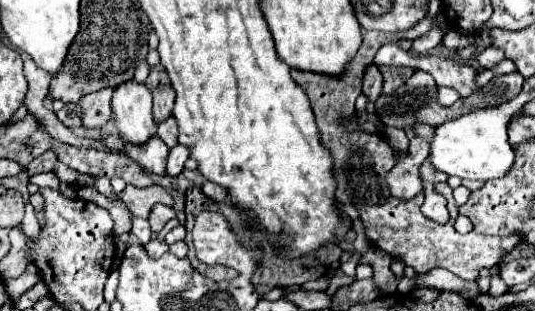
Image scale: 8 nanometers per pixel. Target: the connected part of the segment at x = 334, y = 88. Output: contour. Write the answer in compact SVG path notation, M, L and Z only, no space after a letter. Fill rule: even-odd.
M427 18L425 22L413 26L413 30L401 32L401 34L381 34L381 32L365 32L363 44L357 52L357 56L349 62L345 68L343 76L323 76L315 72L299 72L291 70L293 80L309 92L311 108L317 118L317 126L321 132L321 142L325 148L333 154L335 160L335 178L337 178L337 200L347 202L349 196L355 202L361 220L365 224L367 236L373 246L385 250L393 258L401 258L407 266L411 266L417 274L425 274L425 270L433 268L445 268L453 272L455 276L463 280L477 280L481 268L493 268L499 264L501 256L513 246L519 244L519 238L513 236L481 236L481 234L459 234L453 228L453 222L457 218L457 204L453 200L453 190L449 188L447 182L435 184L435 190L447 198L447 206L451 212L451 220L447 224L437 224L429 220L427 216L421 214L421 204L423 204L423 192L417 194L413 200L397 200L389 194L385 188L385 174L389 172L391 166L395 166L401 156L397 156L387 140L383 140L377 134L365 134L365 132L347 132L341 124L341 118L351 118L355 114L355 100L361 94L361 84L363 84L363 74L365 68L373 62L373 56L383 44L389 42L399 42L399 40L415 40L421 34L431 30L431 20ZM351 190L351 194L349 194Z

